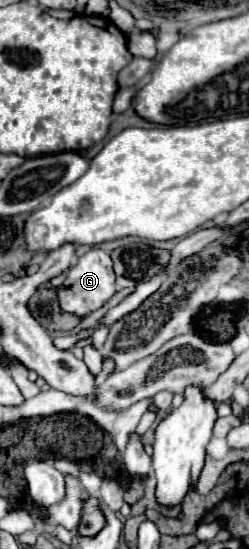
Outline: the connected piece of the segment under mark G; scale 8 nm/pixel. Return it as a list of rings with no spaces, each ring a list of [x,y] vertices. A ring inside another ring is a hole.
[[[90,248],[68,270],[64,282],[60,286],[56,286],[56,294],[60,300],[60,308],[72,316],[78,316],[78,318],[84,318],[86,314],[102,308],[116,294],[116,276],[112,270],[110,254],[100,248]]]

